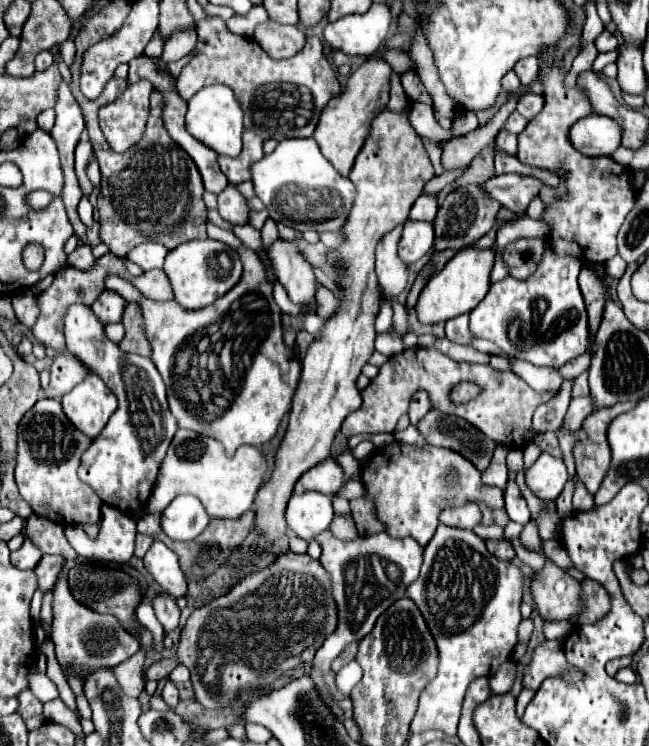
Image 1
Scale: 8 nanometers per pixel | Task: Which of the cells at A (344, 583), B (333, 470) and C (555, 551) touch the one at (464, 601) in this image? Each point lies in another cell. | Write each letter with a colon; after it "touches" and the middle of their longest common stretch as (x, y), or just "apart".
A: touches (419, 571)
B: apart
C: apart

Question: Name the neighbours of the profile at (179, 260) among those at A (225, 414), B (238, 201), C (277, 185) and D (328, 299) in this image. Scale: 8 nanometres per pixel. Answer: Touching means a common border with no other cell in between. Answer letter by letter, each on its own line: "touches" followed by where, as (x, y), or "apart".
A: touches (217, 297)
B: apart
C: apart
D: apart

